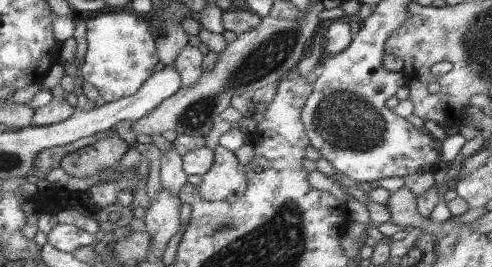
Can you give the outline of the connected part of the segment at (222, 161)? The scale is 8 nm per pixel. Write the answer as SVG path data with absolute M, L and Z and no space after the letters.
M221 144L214 151L211 169L202 175L198 192L210 202L229 202L241 197L247 189L247 176L244 166L238 162L234 152Z

